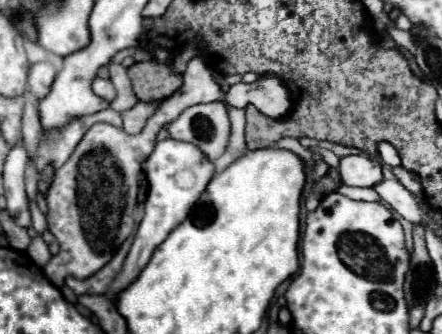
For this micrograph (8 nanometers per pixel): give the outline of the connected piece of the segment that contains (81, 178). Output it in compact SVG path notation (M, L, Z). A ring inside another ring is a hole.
M194 57L192 63L188 63L182 87L174 95L170 95L166 103L160 103L160 109L148 119L144 131L140 131L138 135L128 135L124 129L118 129L114 125L92 125L74 149L72 157L56 171L54 183L48 189L46 197L48 229L58 239L60 253L48 261L48 265L44 267L44 275L56 287L62 287L68 275L76 279L88 279L90 275L100 271L112 259L116 249L132 235L132 211L138 193L138 173L142 171L142 163L148 159L156 145L156 133L164 125L174 121L186 107L210 101L226 101L230 107L246 107L248 103L252 103L258 107L258 111L272 119L284 117L292 105L286 87L274 75L260 77L250 85L236 83L228 91L222 91L206 61L202 57Z

